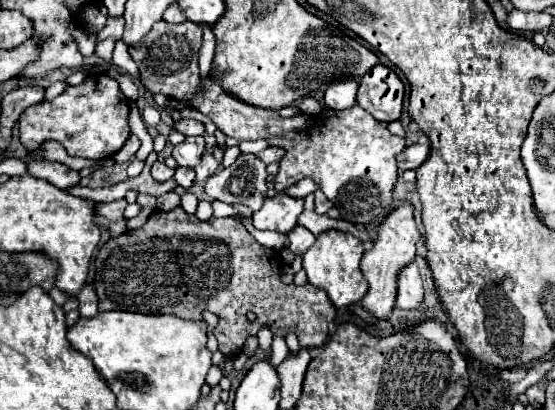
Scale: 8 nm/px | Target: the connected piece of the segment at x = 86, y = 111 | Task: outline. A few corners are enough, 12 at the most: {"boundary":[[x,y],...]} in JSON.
{"boundary":[[90,73],[28,107],[20,141],[106,159],[130,137],[118,81]]}

